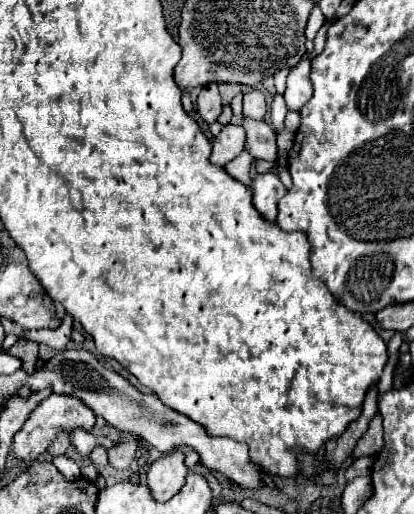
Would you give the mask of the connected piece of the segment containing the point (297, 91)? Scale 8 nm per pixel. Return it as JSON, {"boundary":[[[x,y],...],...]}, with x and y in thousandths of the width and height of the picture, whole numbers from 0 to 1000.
{"boundary":[[[732,115],[708,130],[708,138],[693,150],[693,173],[688,173],[688,196],[693,208],[708,216],[722,216],[737,196],[746,196],[746,185],[756,185],[756,169],[746,158],[746,115]]]}

